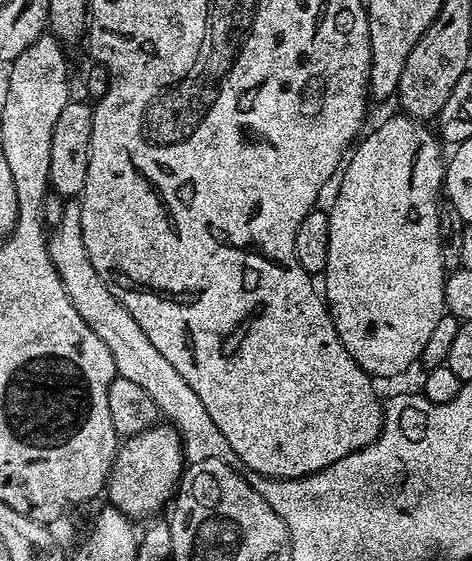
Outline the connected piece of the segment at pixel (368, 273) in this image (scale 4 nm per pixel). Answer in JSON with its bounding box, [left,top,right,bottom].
[325,113,449,380]

